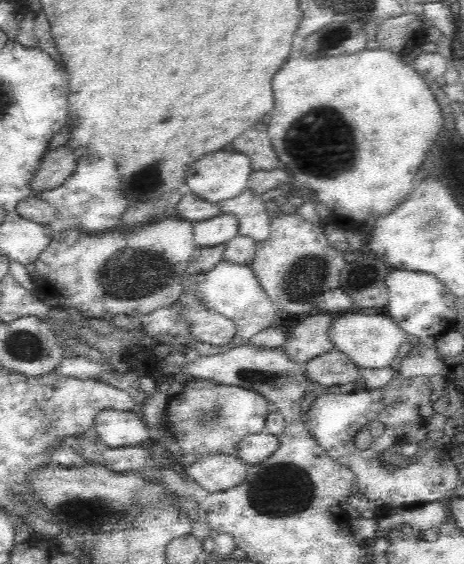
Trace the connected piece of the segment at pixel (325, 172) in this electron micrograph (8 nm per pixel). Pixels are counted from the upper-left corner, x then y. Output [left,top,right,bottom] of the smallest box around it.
[268,50,444,222]

